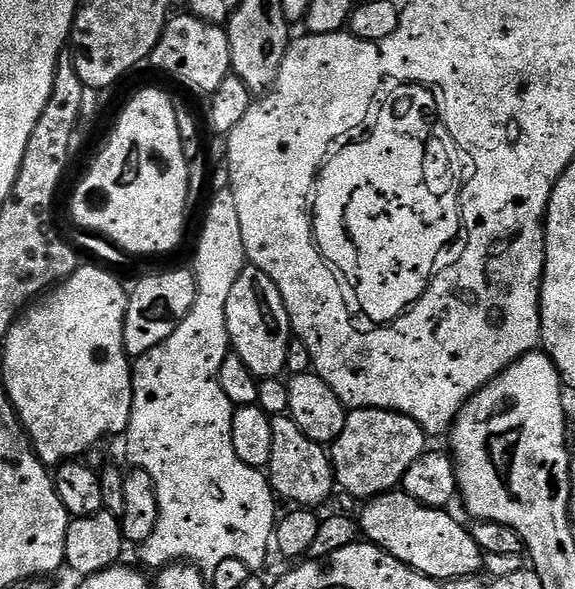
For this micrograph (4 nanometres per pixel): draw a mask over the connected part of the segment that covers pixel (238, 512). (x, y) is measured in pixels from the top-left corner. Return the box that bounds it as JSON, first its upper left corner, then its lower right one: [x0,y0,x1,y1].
[122,189,278,573]

